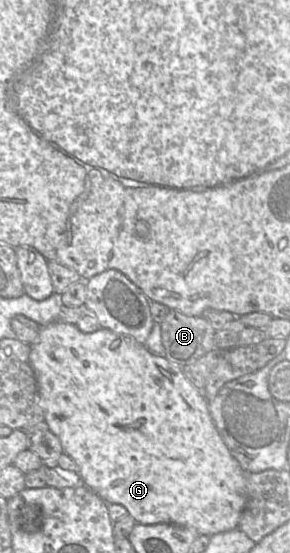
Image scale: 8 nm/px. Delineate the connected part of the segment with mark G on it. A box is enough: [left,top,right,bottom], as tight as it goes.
[30,320,247,536]

